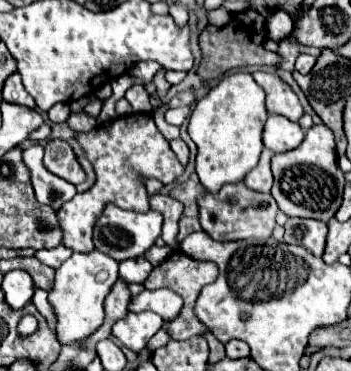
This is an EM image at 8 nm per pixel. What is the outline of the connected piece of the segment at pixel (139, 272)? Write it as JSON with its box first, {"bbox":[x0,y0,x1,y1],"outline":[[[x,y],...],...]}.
{"bbox":[120,256,152,284],"outline":[[[140,256],[140,258],[130,258],[130,260],[120,262],[120,278],[122,278],[124,282],[128,282],[128,284],[130,284],[130,282],[142,284],[142,282],[148,278],[150,270],[152,270],[152,264],[150,264],[144,256]]]}

